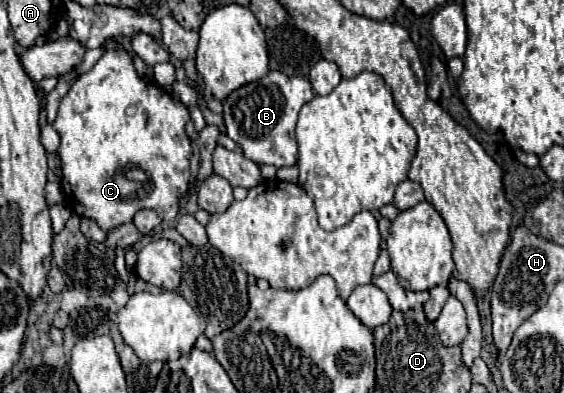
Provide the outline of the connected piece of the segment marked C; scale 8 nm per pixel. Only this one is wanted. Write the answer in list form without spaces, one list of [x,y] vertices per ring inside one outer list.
[[[106,51],[96,61],[96,65],[90,71],[82,73],[74,81],[70,91],[62,97],[60,107],[58,107],[58,115],[56,115],[54,123],[52,123],[54,129],[62,137],[62,143],[58,147],[58,155],[60,155],[60,161],[62,161],[62,177],[66,181],[66,185],[68,185],[68,187],[64,187],[68,207],[80,217],[94,219],[104,231],[112,231],[112,229],[116,229],[116,227],[120,227],[124,223],[130,223],[140,209],[154,209],[164,221],[174,221],[178,217],[178,211],[180,211],[180,205],[178,205],[180,197],[186,193],[188,179],[190,179],[188,161],[190,161],[190,155],[192,155],[192,145],[190,145],[190,139],[186,135],[186,123],[188,121],[190,121],[190,113],[188,113],[188,109],[182,103],[174,103],[168,93],[160,91],[156,85],[148,85],[142,77],[138,77],[138,73],[134,69],[134,63],[132,63],[132,57],[126,51]]]

